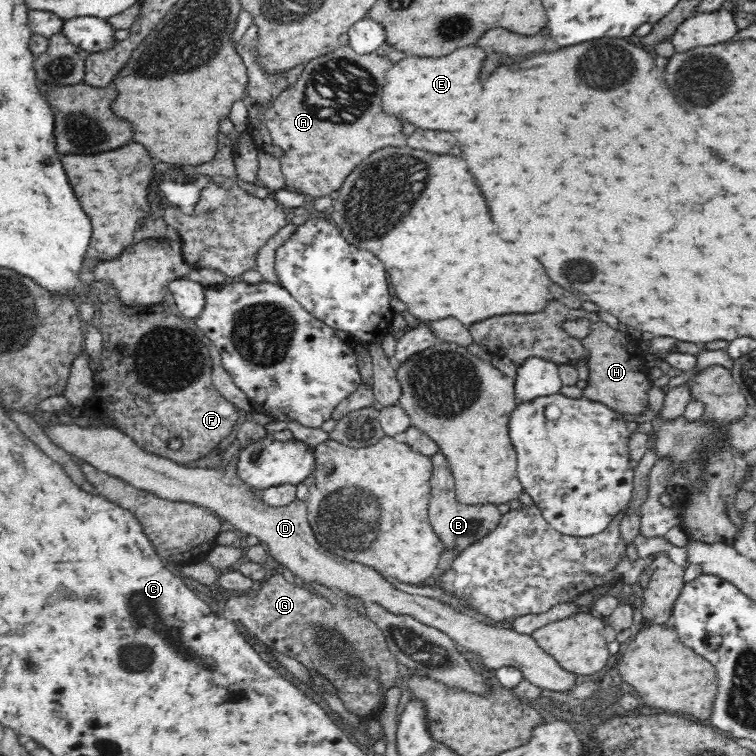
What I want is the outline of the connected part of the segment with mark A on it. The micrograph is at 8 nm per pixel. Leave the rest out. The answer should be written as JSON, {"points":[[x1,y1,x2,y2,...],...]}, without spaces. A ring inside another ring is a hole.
{"points":[[348,42,328,54,309,60,298,82,279,90,276,100,262,114,262,123,268,128,273,143,283,150,284,155,278,160,289,189,311,200,329,195,338,190,352,170,373,152,384,147,407,146,407,136,401,131,400,118,382,109,383,86,392,65,387,56,379,56,375,52,358,54]]}

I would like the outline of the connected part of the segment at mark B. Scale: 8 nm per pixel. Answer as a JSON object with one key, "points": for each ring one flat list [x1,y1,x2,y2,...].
{"points":[[437,453,430,457,432,459,432,476,429,480,431,486,430,524,434,532,440,537,443,549,452,548,460,552,474,541,489,535,499,524,502,514,495,504,466,505,458,502,455,493,455,480,448,466,446,457]]}

